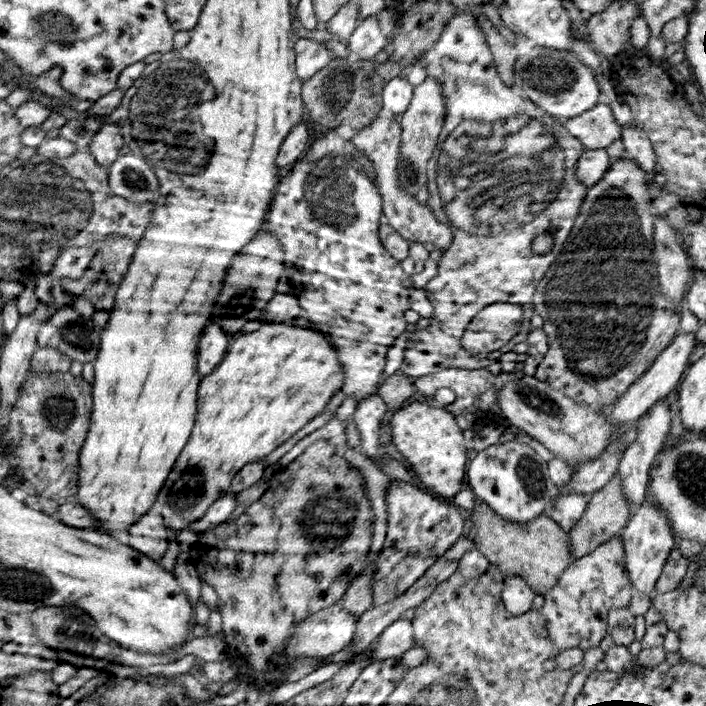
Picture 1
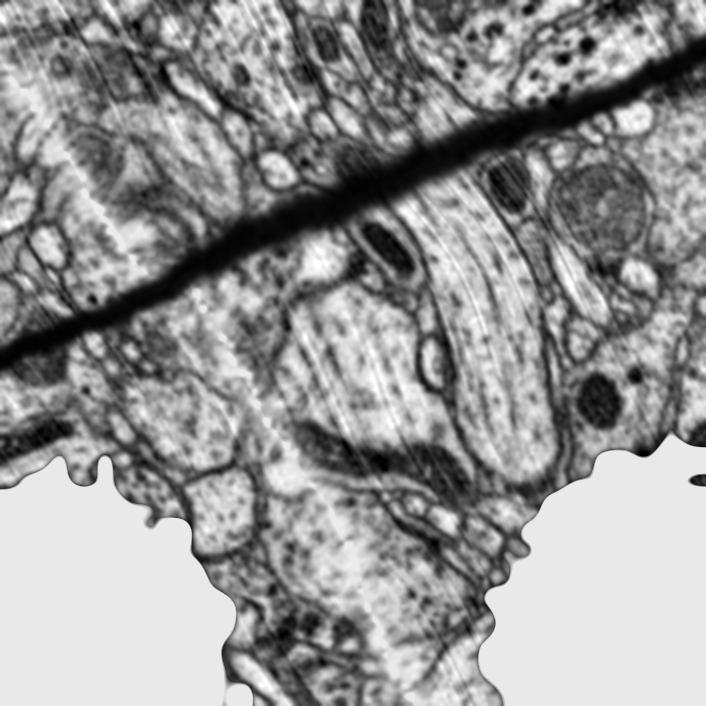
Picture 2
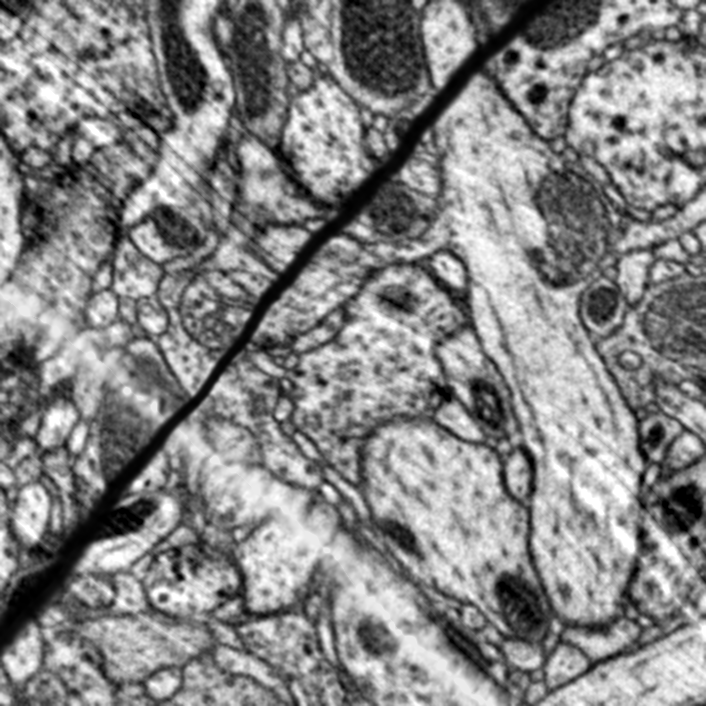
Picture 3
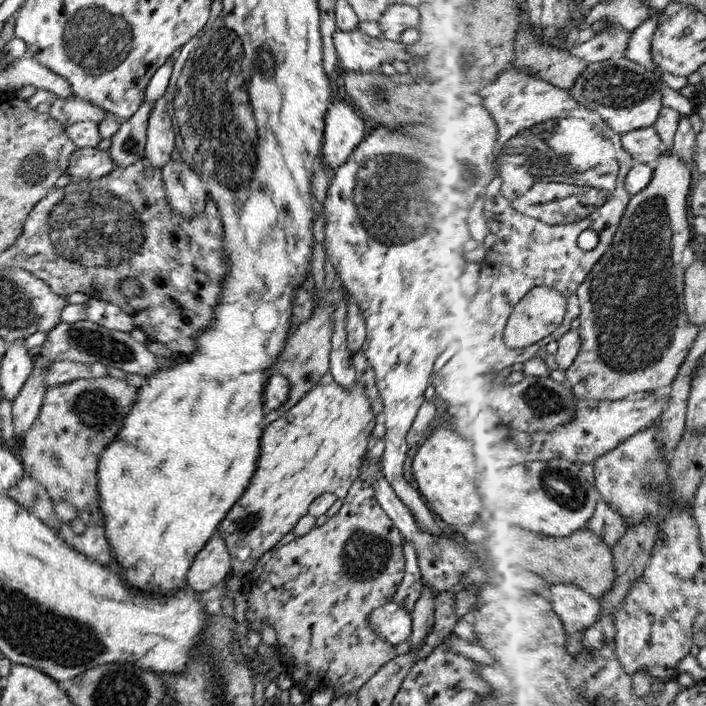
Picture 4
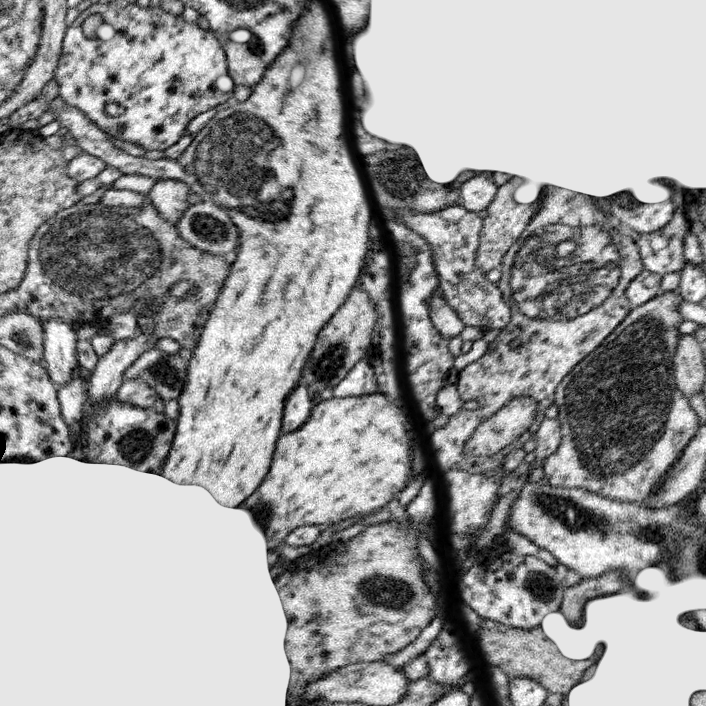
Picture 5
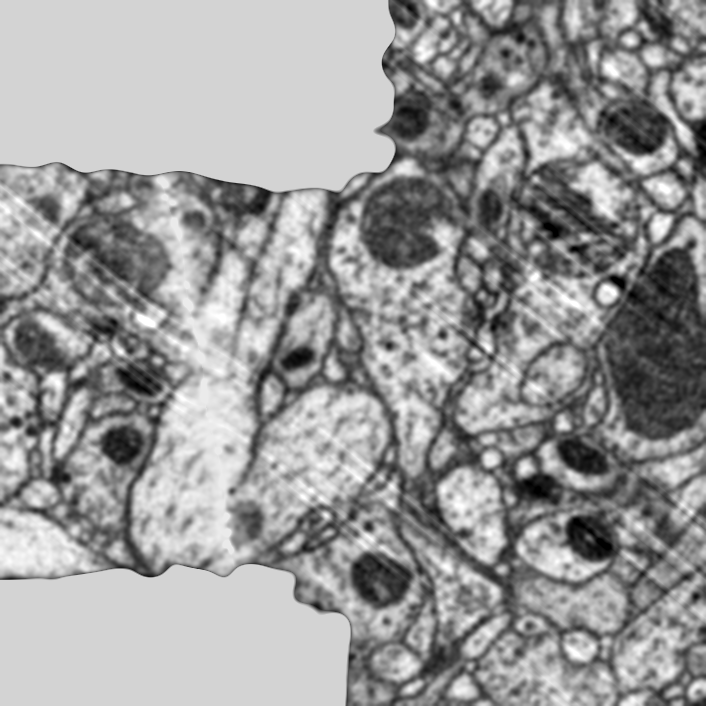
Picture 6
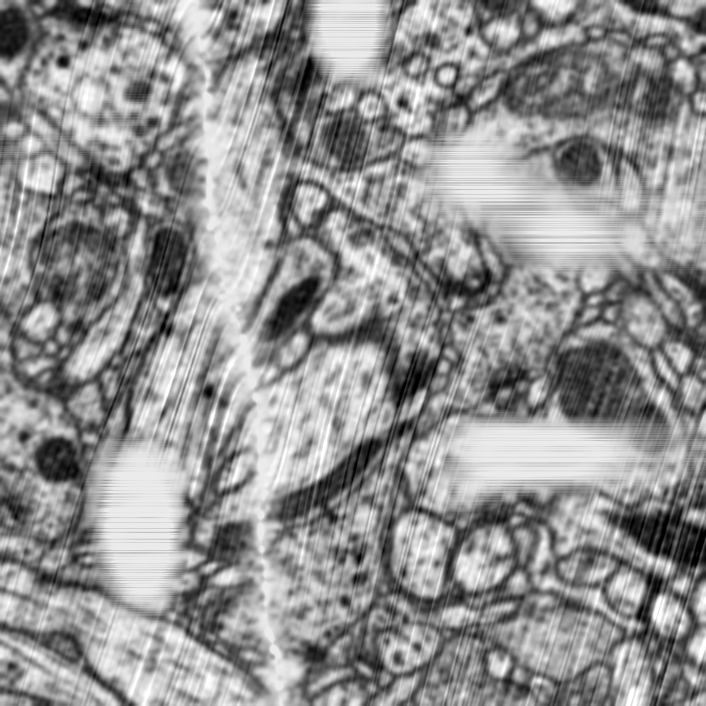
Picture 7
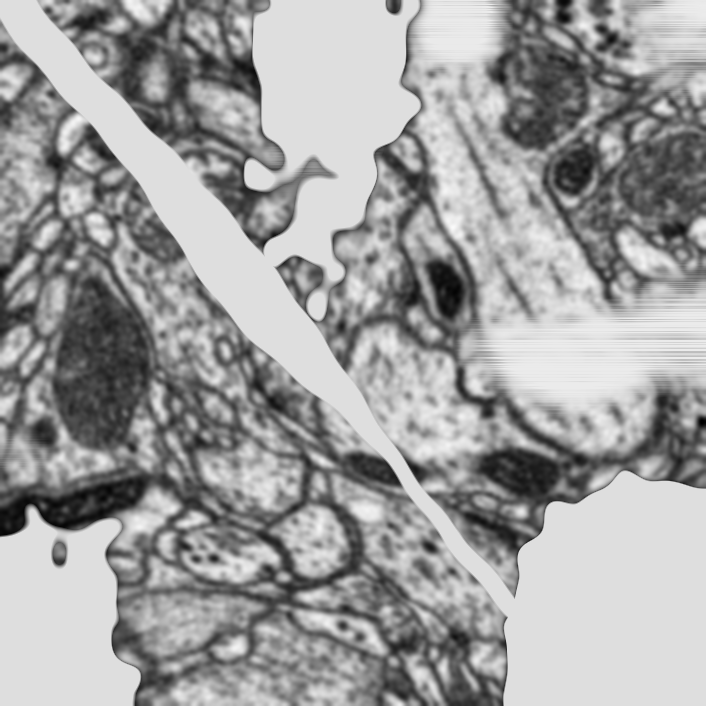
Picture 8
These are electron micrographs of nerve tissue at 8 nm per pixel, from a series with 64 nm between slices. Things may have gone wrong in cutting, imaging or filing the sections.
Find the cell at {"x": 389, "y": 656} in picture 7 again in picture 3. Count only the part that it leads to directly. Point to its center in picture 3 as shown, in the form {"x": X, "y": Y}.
{"x": 230, "y": 660}

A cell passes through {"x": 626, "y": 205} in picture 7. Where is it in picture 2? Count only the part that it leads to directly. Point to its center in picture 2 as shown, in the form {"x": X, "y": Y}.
{"x": 27, "y": 140}

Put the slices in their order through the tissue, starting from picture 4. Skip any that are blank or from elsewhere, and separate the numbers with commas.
4, 6, 1, 5, 3, 8, 2, 7

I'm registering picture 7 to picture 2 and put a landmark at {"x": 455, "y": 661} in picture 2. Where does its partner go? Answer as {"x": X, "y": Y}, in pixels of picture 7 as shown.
{"x": 244, "y": 695}

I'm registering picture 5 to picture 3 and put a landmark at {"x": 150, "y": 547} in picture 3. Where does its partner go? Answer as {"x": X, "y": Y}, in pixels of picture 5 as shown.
{"x": 553, "y": 553}

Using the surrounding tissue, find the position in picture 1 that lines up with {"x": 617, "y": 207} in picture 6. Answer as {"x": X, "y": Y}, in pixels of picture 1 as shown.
{"x": 540, "y": 154}

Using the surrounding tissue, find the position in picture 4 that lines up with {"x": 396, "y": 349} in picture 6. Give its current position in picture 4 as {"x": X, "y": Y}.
{"x": 395, "y": 327}

